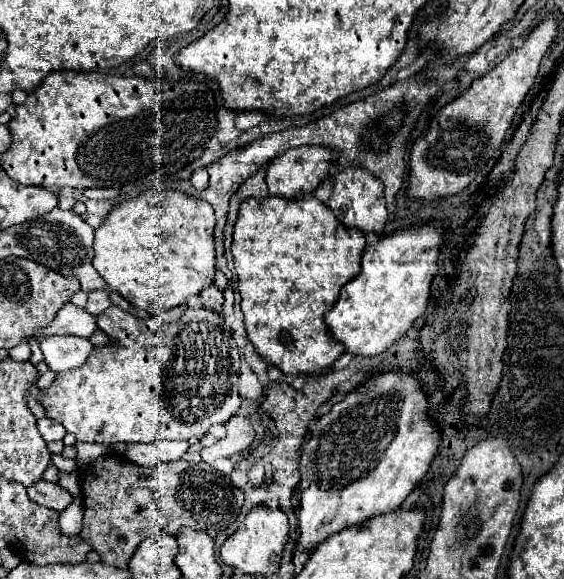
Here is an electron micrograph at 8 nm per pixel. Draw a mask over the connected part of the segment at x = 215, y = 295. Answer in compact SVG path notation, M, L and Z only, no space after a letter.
M214 286L206 288L204 292L200 292L200 298L202 298L204 308L214 310L214 312L218 312L218 314L222 312L222 302L224 302L224 296L222 296L222 292L220 292L220 290L216 290Z

